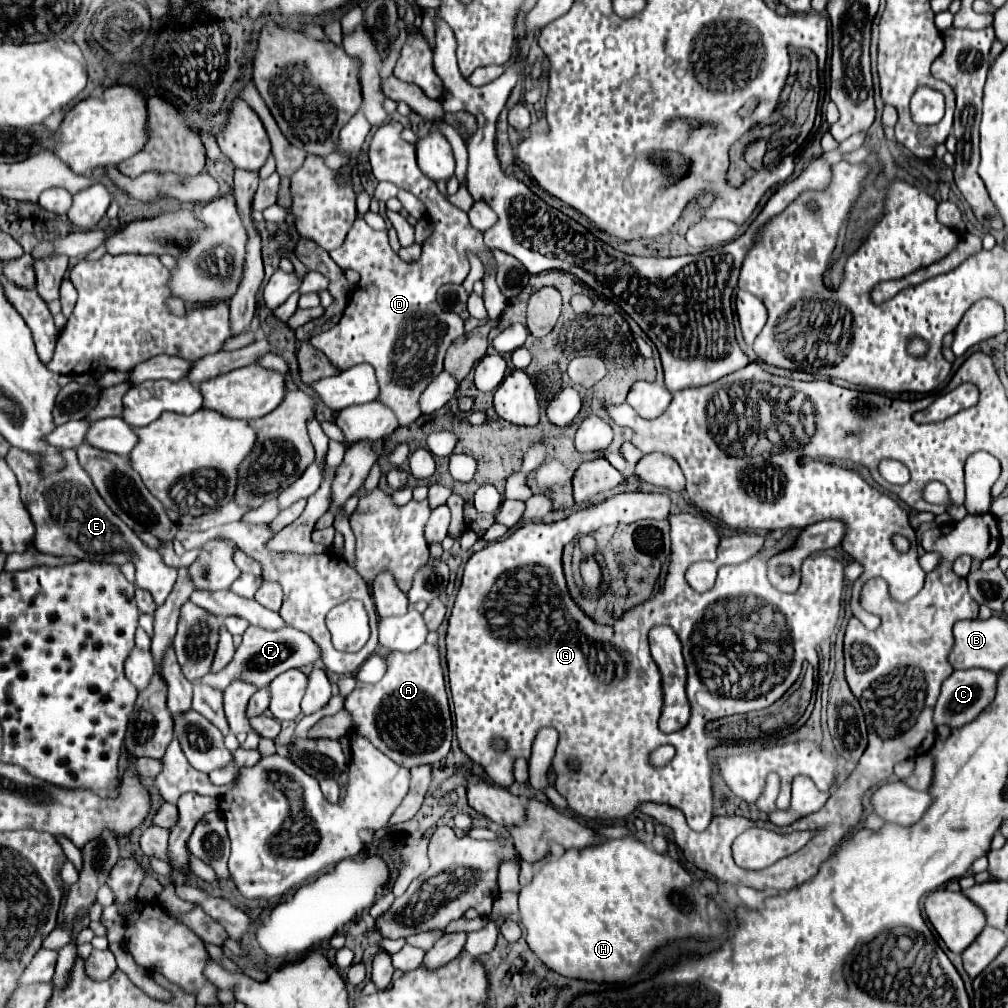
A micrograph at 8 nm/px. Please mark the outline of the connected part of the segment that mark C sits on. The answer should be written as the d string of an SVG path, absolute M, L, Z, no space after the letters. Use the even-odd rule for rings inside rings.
M981 668L955 670L941 686L941 696L935 704L935 714L933 714L935 726L959 728L959 726L975 720L979 716L979 712L983 712L995 698L995 682L997 682L997 674L989 672L989 670L981 670Z

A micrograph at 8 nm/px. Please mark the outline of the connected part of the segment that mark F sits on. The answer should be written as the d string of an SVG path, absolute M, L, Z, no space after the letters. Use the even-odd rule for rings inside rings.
M249 626L243 634L241 646L237 648L237 652L235 652L233 660L227 664L227 668L221 670L219 674L209 672L199 682L215 686L219 690L225 690L233 680L251 682L257 688L265 688L267 682L271 682L271 678L279 676L281 672L285 672L289 668L305 668L319 660L321 660L321 648L315 642L311 642L311 636L307 636L305 632L299 632L289 626L285 626L281 630L265 630L259 626Z

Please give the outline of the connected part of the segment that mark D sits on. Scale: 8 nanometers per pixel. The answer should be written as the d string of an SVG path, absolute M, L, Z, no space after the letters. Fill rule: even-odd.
M387 122L383 126L377 128L377 132L373 134L371 138L371 144L369 144L369 162L371 162L371 170L373 170L373 176L377 180L387 180L387 182L393 182L395 186L403 188L403 190L409 190L413 192L423 204L425 204L425 216L427 220L433 224L433 232L431 236L423 242L423 254L417 262L405 262L401 260L389 246L379 246L379 256L373 264L369 264L369 272L367 268L359 268L359 274L361 274L361 280L341 316L341 320L329 328L327 332L321 332L317 336L311 336L309 338L309 344L317 350L321 350L331 362L335 362L335 368L339 372L351 368L351 366L357 366L357 364L371 364L375 368L375 374L377 374L377 384L379 384L379 398L377 402L383 402L387 408L391 408L399 420L401 426L407 426L411 422L415 422L419 416L421 416L421 410L419 410L419 394L427 388L427 384L443 372L443 358L445 358L445 352L447 348L451 346L451 342L459 336L455 336L455 330L451 328L453 322L449 318L449 322L445 322L449 326L449 330L425 330L425 324L423 320L429 318L429 316L423 316L423 314L431 314L433 308L435 308L435 294L439 290L441 284L447 284L447 282L461 282L467 278L469 274L469 258L467 254L469 252L475 253L479 259L484 262L484 266L488 268L493 264L493 255L489 248L486 247L483 241L483 233L477 232L471 224L469 224L469 218L463 210L459 210L457 206L453 206L435 186L435 182L431 182L427 176L423 176L423 172L419 170L417 166L417 160L415 160L415 146L405 142L401 138L401 130L403 126L399 122Z

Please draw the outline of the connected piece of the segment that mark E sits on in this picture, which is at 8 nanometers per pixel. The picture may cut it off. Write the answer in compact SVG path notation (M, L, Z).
M11 448L5 456L9 468L19 480L21 500L25 502L35 522L35 548L51 556L99 560L115 566L133 562L137 586L149 590L153 600L157 604L163 604L177 580L177 570L167 566L157 550L143 544L141 538L105 504L105 500L95 490L89 474L83 472L75 450L63 450L61 456L65 466L59 472L47 476L41 472L41 454L29 454L19 448Z

